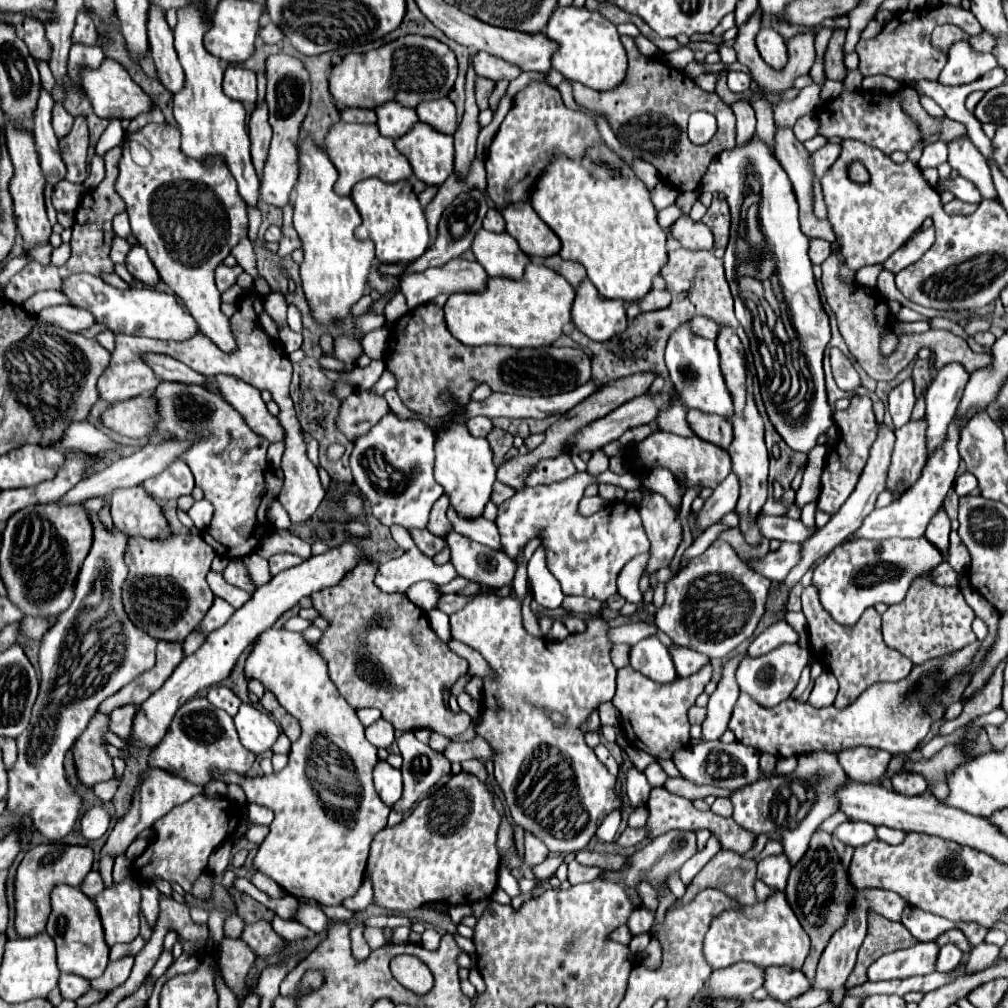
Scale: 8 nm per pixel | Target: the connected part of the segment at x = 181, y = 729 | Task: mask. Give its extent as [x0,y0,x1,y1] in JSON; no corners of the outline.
[148,696,256,784]

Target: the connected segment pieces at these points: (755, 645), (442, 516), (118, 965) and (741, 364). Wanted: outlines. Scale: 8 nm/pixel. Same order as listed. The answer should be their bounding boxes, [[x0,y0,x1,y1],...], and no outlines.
[[748,620,792,656],[428,494,452,536],[92,956,134,992],[716,328,768,544]]

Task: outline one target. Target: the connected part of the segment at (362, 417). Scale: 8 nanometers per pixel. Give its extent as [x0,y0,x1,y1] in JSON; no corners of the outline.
[336,390,388,442]

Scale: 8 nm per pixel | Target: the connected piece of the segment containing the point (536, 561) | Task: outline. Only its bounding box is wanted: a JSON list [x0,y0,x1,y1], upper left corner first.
[528,546,564,610]

